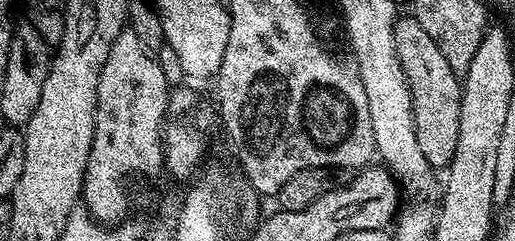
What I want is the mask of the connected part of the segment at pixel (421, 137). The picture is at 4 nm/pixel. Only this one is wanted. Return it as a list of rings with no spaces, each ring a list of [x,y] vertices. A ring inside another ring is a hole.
[[[413,17],[396,18],[392,27],[395,49],[405,75],[407,89],[411,94],[411,112],[417,133],[417,145],[432,169],[450,168],[453,153],[457,153],[457,129],[461,129],[461,97],[463,88],[460,76],[449,69],[449,61],[441,54],[441,49],[433,45],[433,37],[421,29]]]

